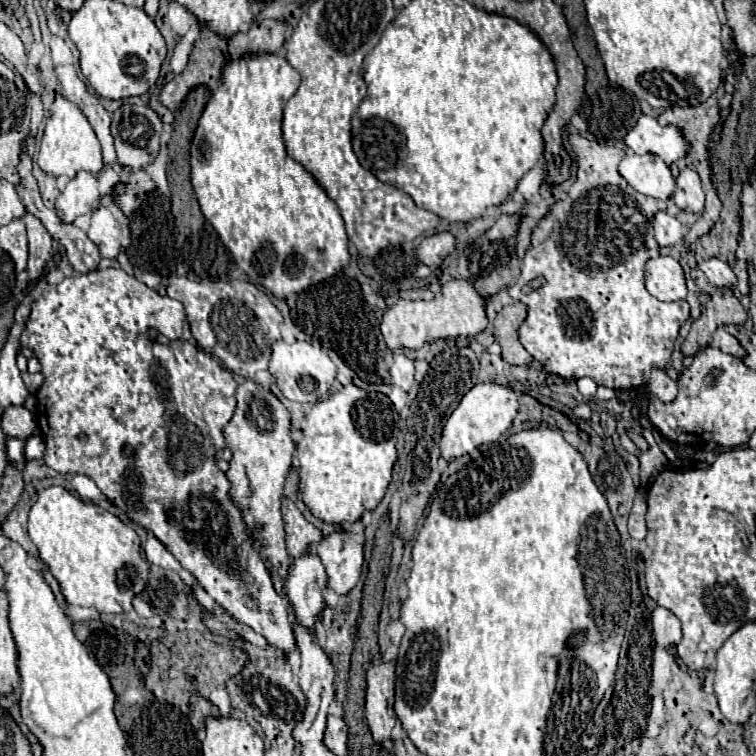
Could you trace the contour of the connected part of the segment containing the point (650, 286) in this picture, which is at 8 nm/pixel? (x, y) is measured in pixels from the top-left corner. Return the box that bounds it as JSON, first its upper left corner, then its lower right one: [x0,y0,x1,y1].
[645,257,687,301]

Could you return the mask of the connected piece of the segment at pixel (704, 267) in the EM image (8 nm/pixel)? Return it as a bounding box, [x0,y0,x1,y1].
[697,257,735,287]

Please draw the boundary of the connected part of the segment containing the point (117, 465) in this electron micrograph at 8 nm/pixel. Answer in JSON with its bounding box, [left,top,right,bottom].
[21,267,295,653]

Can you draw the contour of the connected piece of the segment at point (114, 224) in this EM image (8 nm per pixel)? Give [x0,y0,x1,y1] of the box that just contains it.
[89,207,121,259]

